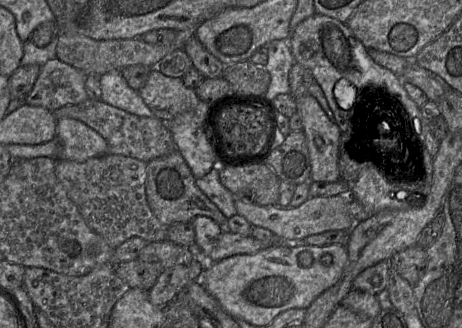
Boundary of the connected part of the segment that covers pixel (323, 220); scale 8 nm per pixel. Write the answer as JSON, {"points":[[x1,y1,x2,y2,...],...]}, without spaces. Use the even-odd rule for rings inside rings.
{"points":[[349,195,309,197,298,207,281,207,279,205,260,206,252,202,244,202,235,197,235,207,253,226,272,231,282,242,300,242,303,239,331,230,351,230,356,224,349,213]]}

